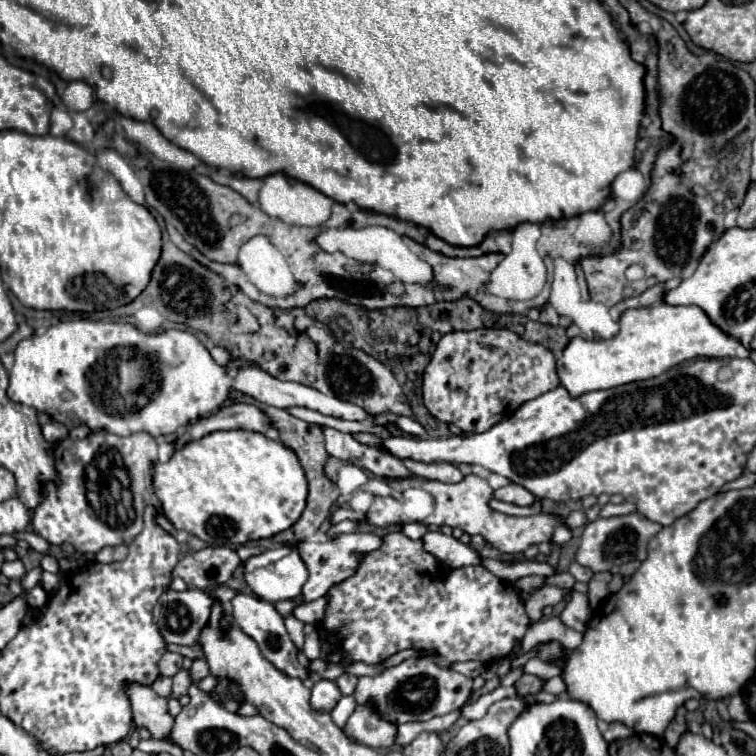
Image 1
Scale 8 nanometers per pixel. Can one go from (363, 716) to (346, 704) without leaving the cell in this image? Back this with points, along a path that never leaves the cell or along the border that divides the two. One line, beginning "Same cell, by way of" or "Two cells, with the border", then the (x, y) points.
Two cells, with the border (342, 729), (345, 727), (347, 720), (351, 717), (351, 714), (353, 714), (355, 708), (358, 705)

